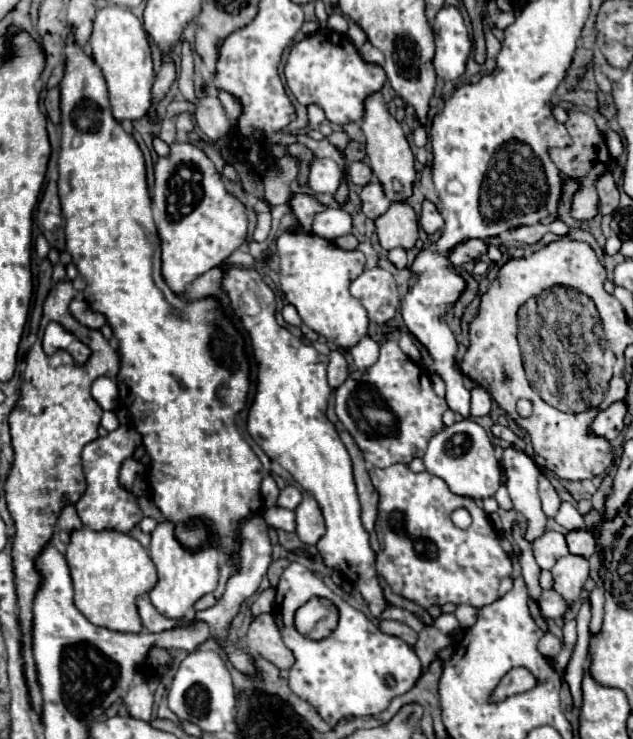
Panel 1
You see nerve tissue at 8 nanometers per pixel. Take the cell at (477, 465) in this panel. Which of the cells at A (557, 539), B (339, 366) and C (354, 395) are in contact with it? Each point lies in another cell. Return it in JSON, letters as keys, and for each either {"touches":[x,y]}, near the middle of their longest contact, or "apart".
{"A":"apart","B":"apart","C":{"touches":[429,441]}}

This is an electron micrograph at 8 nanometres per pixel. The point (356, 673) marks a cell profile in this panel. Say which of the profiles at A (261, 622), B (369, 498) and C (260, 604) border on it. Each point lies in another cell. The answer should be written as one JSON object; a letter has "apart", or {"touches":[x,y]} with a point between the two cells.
{"A":{"touches":[283,640]},"B":"apart","C":{"touches":[274,600]}}

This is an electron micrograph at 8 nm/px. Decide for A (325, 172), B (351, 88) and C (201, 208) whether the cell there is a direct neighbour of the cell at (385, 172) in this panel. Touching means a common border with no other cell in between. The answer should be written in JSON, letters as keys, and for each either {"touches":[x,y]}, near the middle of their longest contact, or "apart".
{"A":"apart","B":{"touches":[363,103]},"C":"apart"}

